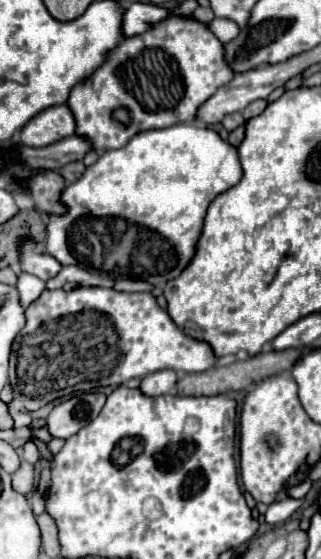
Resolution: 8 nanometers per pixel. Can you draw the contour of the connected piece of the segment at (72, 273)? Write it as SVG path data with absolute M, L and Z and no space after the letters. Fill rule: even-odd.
M77 265L63 266L61 272L55 278L51 278L46 282L46 288L49 290L60 289L67 282L75 283L78 286L101 286L107 288L113 288L115 284L114 279L93 276Z

